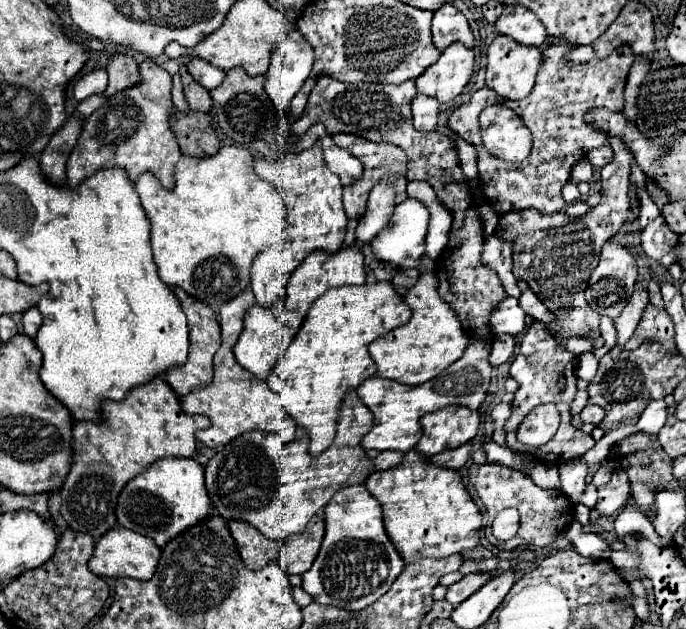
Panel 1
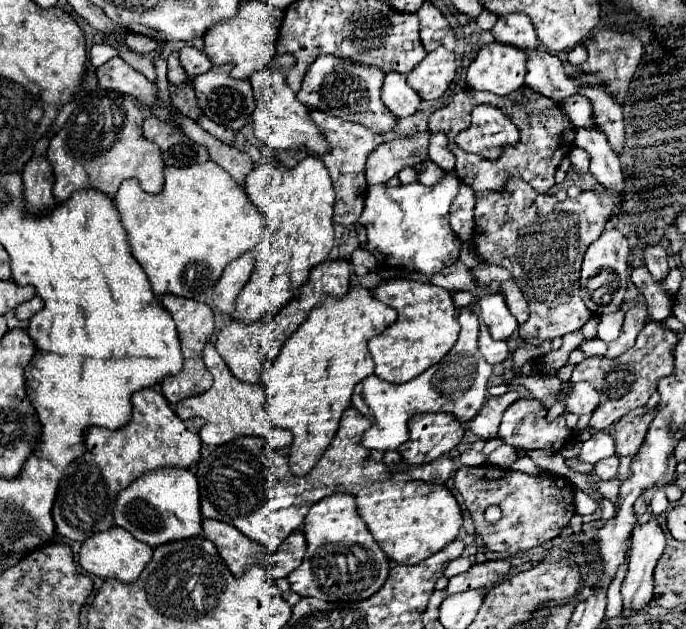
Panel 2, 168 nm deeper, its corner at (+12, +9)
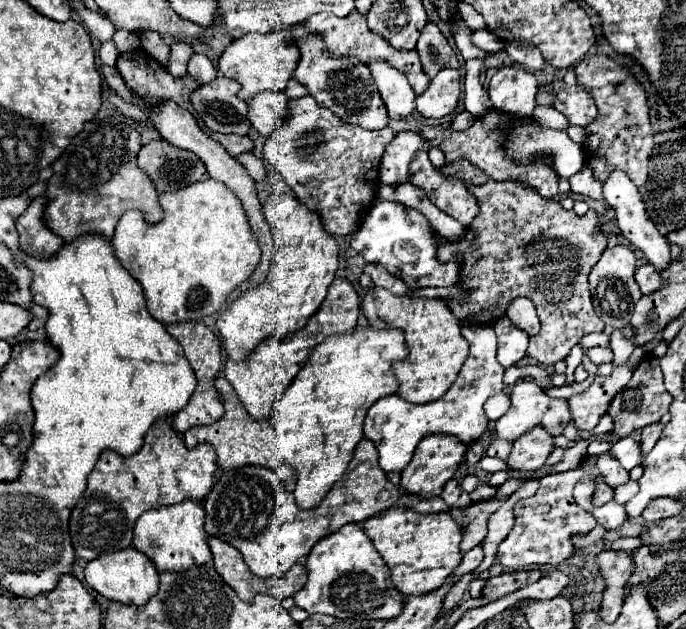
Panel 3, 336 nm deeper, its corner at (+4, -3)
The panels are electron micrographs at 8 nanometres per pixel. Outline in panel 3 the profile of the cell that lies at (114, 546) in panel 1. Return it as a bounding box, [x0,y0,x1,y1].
[84,548,158,604]

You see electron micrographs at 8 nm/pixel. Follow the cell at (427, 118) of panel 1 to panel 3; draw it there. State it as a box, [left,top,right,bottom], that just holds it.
[368,60,416,120]

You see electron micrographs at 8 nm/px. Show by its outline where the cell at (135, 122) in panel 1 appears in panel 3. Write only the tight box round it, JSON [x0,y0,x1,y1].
[46,114,164,242]

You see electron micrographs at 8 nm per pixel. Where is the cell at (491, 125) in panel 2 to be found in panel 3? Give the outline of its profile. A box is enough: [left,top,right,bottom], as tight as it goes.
[438,160,608,366]

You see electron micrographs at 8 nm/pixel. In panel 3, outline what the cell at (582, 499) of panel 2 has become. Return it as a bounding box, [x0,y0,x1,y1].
[594,502,626,530]

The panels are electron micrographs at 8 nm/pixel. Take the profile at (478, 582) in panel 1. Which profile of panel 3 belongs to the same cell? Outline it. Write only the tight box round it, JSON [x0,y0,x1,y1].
[482,570,540,602]

